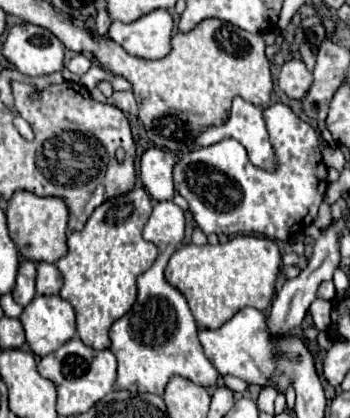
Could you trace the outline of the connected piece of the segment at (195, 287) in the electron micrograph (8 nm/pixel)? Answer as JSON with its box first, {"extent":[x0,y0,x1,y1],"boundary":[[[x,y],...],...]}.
{"extent":[164,235,280,329],"boundary":[[[236,235],[218,245],[182,245],[168,261],[164,271],[170,285],[174,285],[188,301],[190,311],[200,327],[218,329],[238,309],[254,307],[264,311],[274,293],[280,273],[280,249],[272,239],[254,235]]]}

